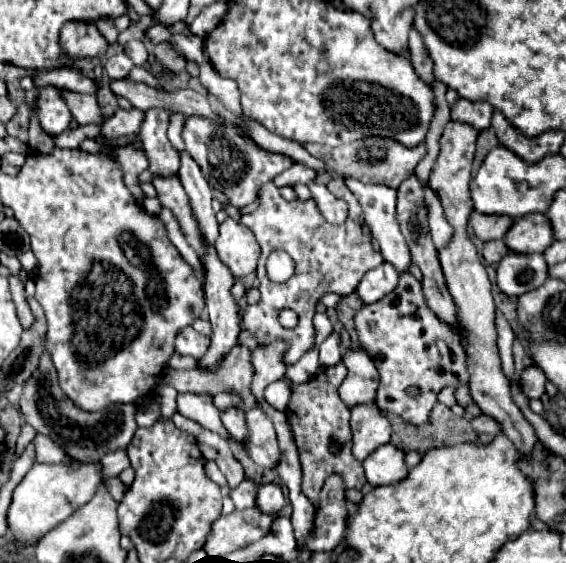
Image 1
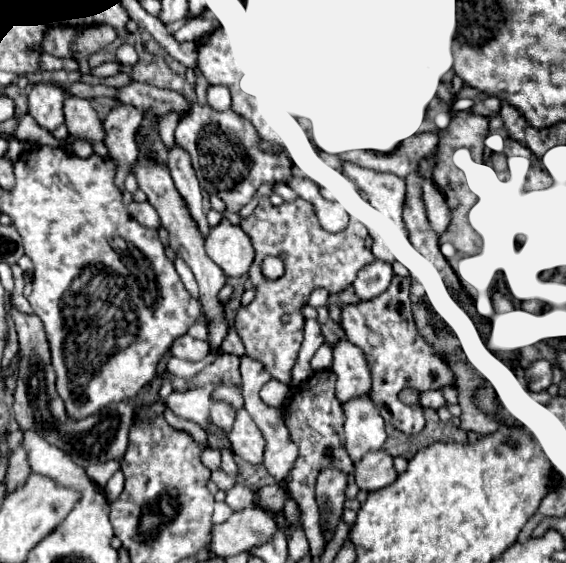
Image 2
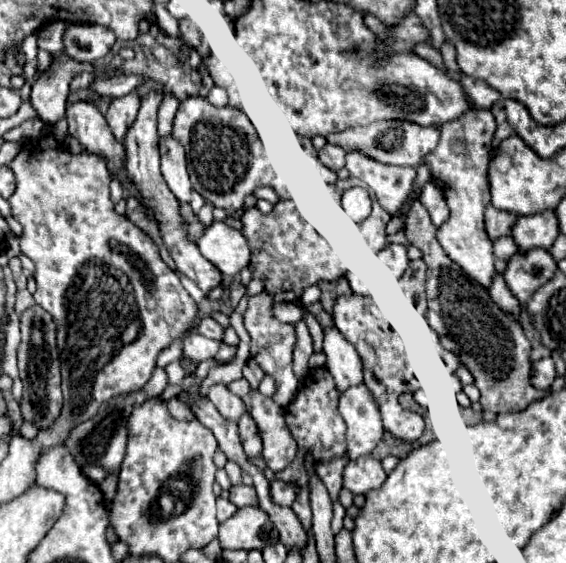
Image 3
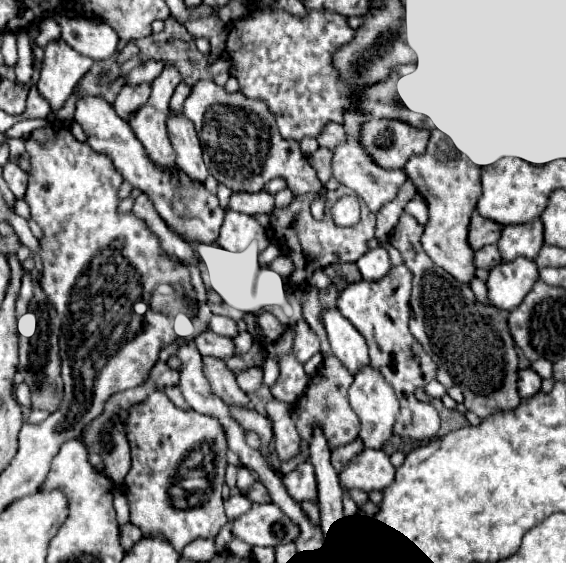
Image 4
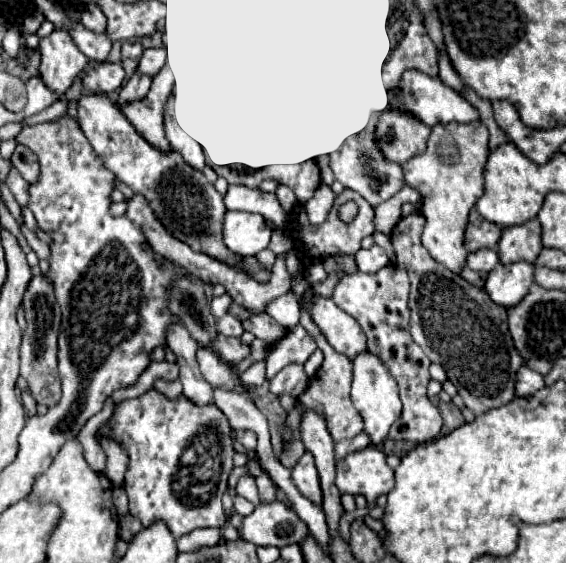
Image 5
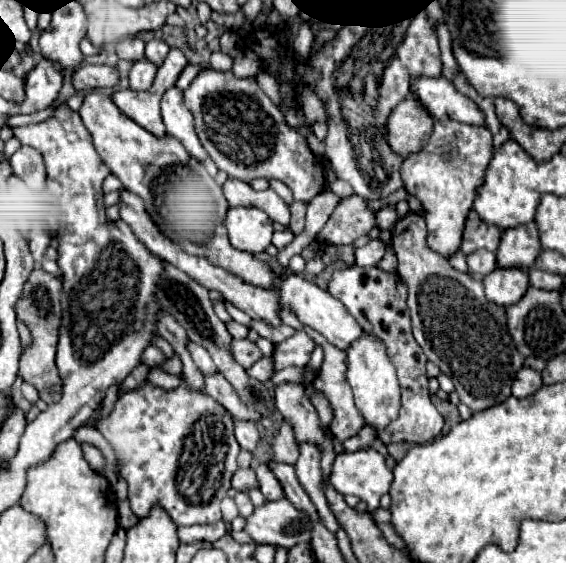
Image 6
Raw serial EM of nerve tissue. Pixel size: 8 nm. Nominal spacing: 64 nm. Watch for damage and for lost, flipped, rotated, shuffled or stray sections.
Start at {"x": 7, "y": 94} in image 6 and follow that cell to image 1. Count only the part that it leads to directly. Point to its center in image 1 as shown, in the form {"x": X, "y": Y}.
{"x": 4, "y": 109}

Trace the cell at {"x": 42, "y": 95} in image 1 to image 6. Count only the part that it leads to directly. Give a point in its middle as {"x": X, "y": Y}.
{"x": 61, "y": 45}

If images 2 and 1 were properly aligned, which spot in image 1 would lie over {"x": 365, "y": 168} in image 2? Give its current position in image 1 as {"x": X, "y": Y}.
{"x": 357, "y": 173}

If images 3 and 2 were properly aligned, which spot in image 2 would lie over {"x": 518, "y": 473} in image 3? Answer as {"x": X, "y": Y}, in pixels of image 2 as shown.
{"x": 494, "y": 488}

